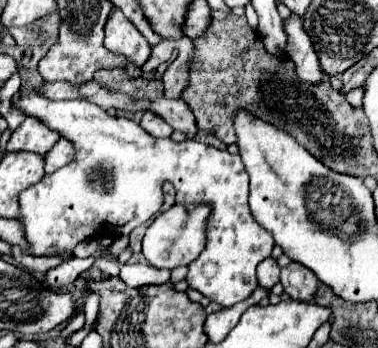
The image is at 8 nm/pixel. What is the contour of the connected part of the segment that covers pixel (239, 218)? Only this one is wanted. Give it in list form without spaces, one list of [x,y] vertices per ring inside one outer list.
[[[22,95],[22,97],[18,99],[16,107],[22,109],[22,111],[24,111],[26,115],[30,115],[30,117],[38,117],[42,123],[46,123],[50,129],[56,129],[64,139],[72,141],[74,147],[76,147],[76,157],[74,157],[68,165],[64,165],[62,169],[58,169],[58,171],[52,173],[52,175],[42,177],[40,183],[36,183],[36,185],[32,185],[32,187],[28,187],[28,189],[24,189],[24,191],[20,193],[20,217],[18,217],[18,221],[22,221],[22,225],[24,225],[26,239],[28,239],[28,243],[32,245],[32,251],[30,251],[32,255],[50,255],[52,251],[56,251],[56,253],[60,253],[60,251],[72,251],[72,249],[76,247],[76,243],[82,241],[82,239],[86,239],[86,237],[116,237],[116,235],[128,235],[134,227],[143,225],[160,210],[163,205],[162,187],[164,181],[170,181],[170,183],[174,185],[174,189],[176,189],[176,203],[178,203],[178,205],[184,205],[188,211],[192,211],[196,205],[204,205],[204,203],[206,203],[206,205],[212,205],[212,215],[208,215],[208,221],[206,221],[206,237],[208,237],[206,249],[200,253],[198,259],[194,259],[194,261],[188,265],[188,277],[186,277],[186,281],[190,283],[190,287],[196,289],[196,291],[200,291],[204,297],[208,297],[210,301],[216,301],[216,303],[220,303],[220,305],[222,305],[222,303],[238,303],[238,301],[244,301],[244,299],[248,299],[248,297],[252,295],[252,291],[258,287],[258,281],[256,281],[256,265],[272,253],[274,239],[272,239],[272,235],[252,217],[252,211],[250,211],[250,207],[248,207],[248,173],[246,173],[246,169],[244,169],[244,165],[242,165],[240,155],[232,155],[232,153],[228,153],[228,151],[216,149],[216,147],[212,147],[212,145],[204,145],[204,143],[194,141],[194,139],[186,139],[186,141],[182,141],[182,143],[176,143],[176,141],[172,141],[172,139],[152,137],[148,131],[140,129],[140,125],[134,123],[132,119],[128,119],[128,117],[110,117],[110,115],[108,115],[106,111],[102,111],[100,107],[90,105],[88,101],[82,101],[82,99],[76,99],[76,101],[52,101],[52,99],[40,97],[40,95]]]

